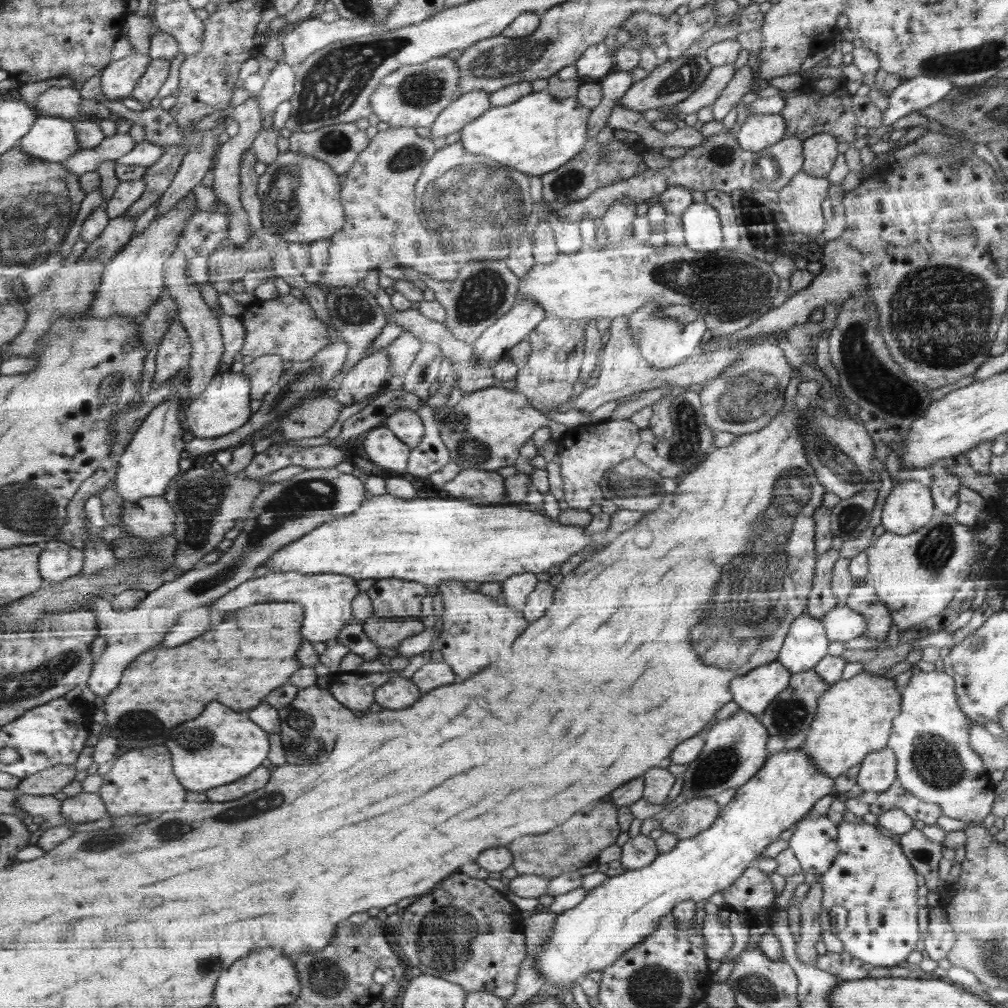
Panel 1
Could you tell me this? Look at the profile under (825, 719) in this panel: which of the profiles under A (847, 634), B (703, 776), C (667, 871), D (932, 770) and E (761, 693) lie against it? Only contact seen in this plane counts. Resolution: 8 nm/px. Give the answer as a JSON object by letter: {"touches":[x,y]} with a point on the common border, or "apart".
{"A":"apart","B":"apart","C":{"touches":[814,763]},"D":{"touches":[895,717]},"E":"apart"}

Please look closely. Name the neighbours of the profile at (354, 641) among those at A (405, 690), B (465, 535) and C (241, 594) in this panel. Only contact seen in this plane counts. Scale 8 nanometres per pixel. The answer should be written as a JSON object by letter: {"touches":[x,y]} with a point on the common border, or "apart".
{"A":"apart","B":"apart","C":{"touches":[343,627]}}

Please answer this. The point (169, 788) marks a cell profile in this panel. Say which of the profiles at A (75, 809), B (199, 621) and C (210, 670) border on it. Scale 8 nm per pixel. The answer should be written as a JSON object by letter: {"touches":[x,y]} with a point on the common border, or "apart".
{"A":{"touches":[105,802]},"B":"apart","C":{"touches":[143,747]}}

